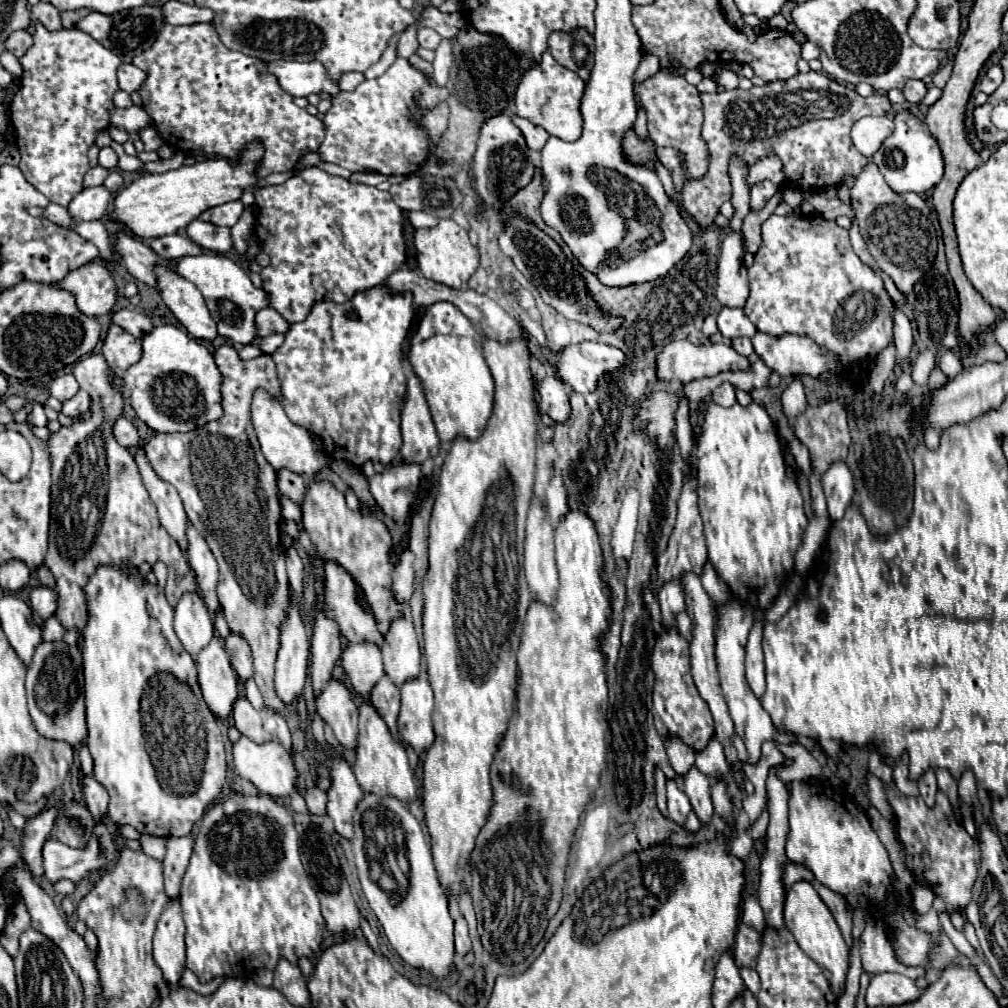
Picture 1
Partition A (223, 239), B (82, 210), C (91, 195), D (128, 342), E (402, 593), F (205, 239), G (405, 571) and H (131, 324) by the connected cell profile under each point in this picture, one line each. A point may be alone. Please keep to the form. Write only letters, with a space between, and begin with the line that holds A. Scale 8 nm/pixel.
A F
B C
D
E G
H

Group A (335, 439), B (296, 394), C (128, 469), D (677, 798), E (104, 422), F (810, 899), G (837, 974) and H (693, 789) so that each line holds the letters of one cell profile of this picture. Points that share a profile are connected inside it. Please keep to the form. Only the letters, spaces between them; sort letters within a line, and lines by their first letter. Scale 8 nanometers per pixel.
A B
C E
D
F G
H

